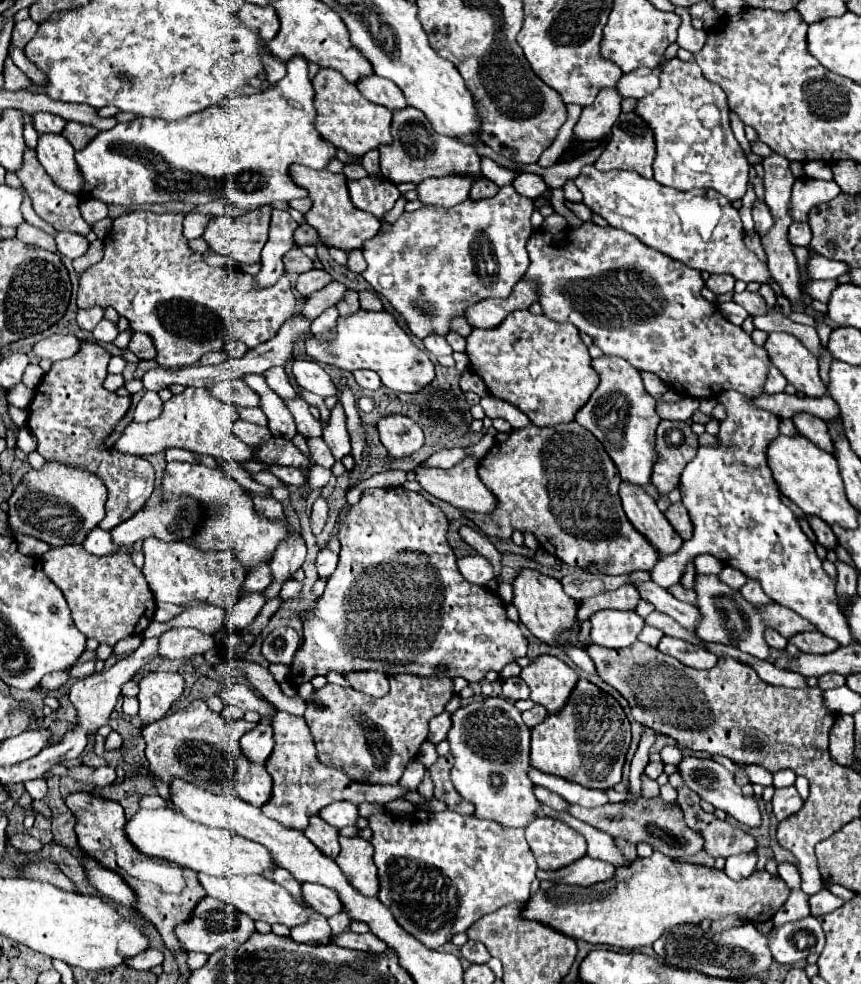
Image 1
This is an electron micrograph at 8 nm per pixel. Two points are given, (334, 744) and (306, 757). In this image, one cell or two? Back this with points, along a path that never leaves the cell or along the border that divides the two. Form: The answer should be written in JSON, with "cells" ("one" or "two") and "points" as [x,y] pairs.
{"cells":"two","points":[[304,717],[304,720],[306,720],[310,727],[318,758],[324,764],[343,770],[343,773],[346,773],[356,782],[372,784]]}

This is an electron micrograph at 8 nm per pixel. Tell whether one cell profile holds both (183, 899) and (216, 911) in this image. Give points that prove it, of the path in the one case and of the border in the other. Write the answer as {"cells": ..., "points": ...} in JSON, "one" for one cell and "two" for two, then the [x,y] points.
{"cells":"two","points":[[184,952],[182,945],[179,945],[175,929],[191,920],[194,908],[207,895]]}

